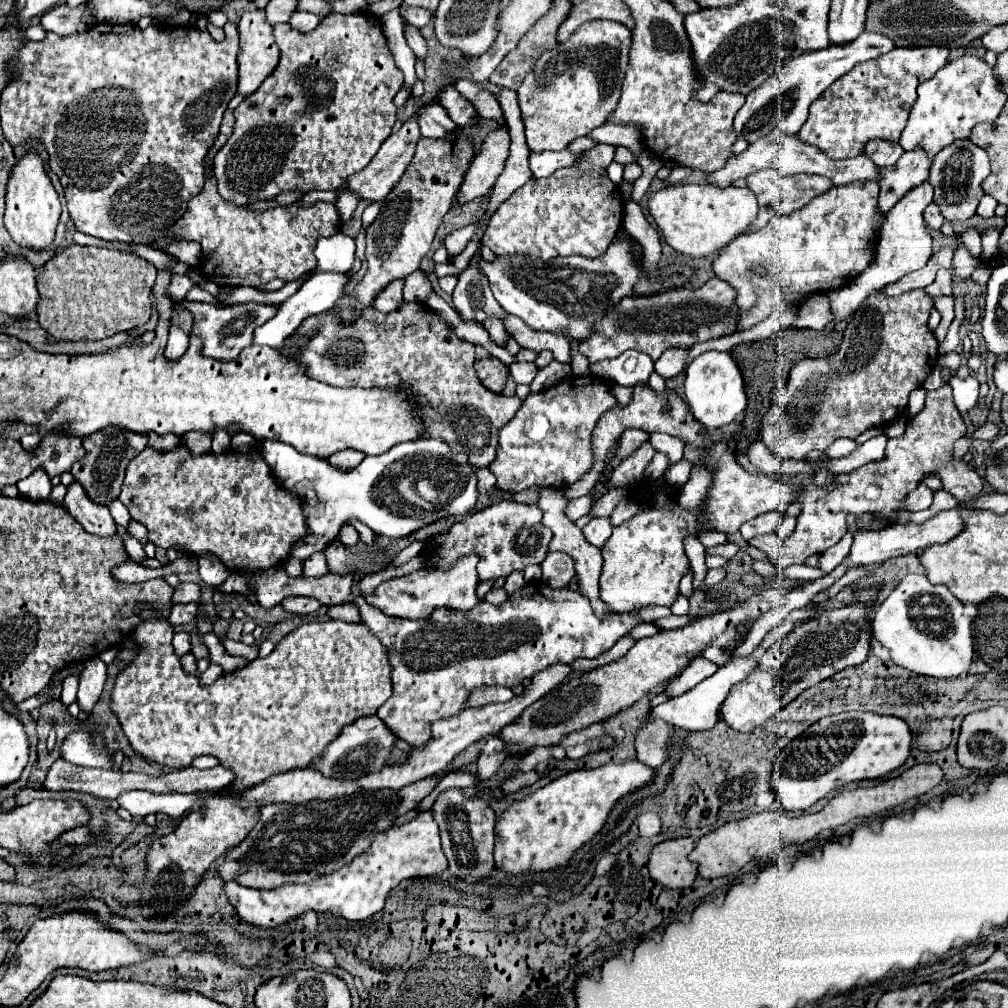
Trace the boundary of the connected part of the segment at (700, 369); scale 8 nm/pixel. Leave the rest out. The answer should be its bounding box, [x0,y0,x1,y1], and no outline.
[686,352,746,428]

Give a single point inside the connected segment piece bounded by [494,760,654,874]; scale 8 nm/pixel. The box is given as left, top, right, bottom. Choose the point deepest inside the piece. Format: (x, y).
(540, 832)

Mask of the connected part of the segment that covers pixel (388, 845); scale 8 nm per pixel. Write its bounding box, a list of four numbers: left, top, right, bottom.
[224,812,448,928]

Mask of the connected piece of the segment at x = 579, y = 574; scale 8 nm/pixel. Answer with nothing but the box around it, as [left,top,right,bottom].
[534,488,610,620]

